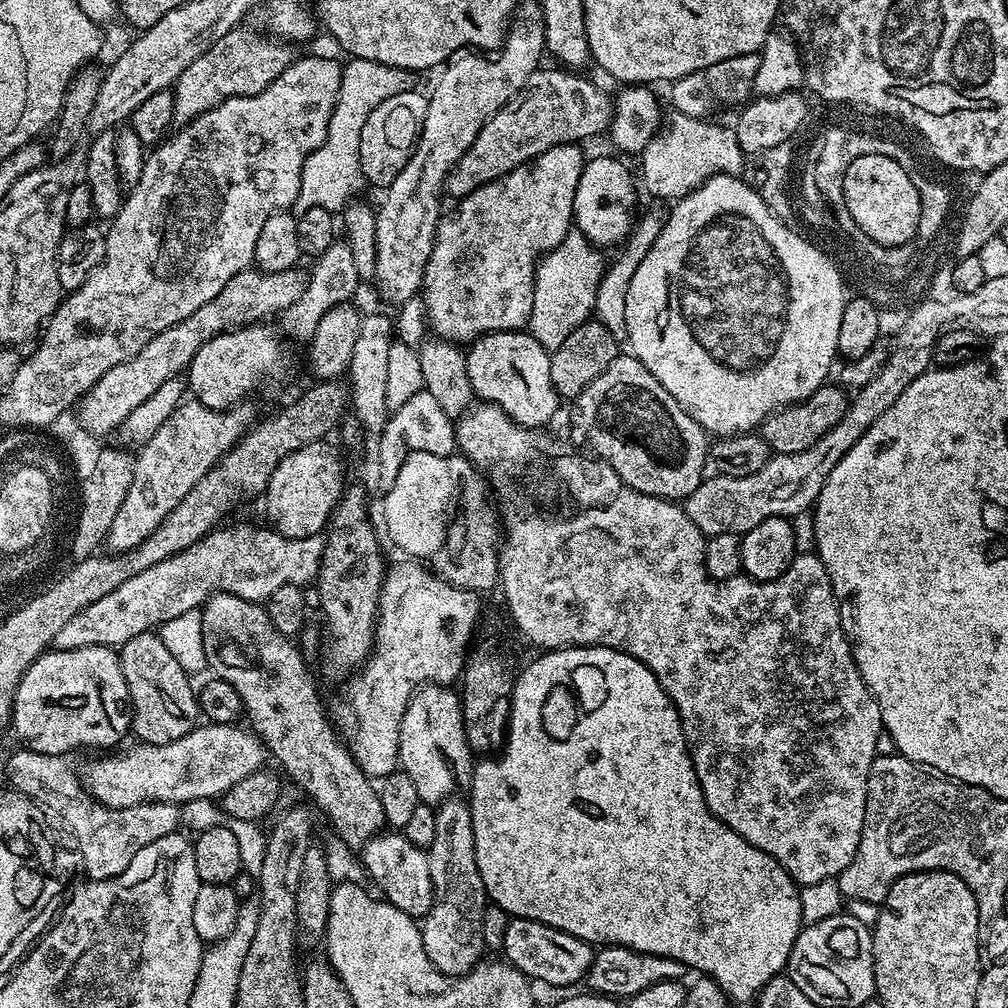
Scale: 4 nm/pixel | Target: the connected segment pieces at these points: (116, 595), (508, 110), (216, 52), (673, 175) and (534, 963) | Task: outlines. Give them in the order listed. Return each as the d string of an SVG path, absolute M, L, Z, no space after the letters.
M267 527L223 528L209 532L197 544L150 566L150 570L134 574L134 578L122 582L122 586L110 590L106 598L90 602L90 606L74 614L74 618L58 630L51 647L64 652L86 646L119 646L138 634L159 629L167 620L197 611L217 592L264 602L278 586L308 586L320 573L322 540L319 535L308 536L305 540L287 540Z
M539 68L523 84L522 90L507 101L484 124L479 131L475 142L471 144L466 155L455 164L445 180L445 193L460 200L468 196L474 189L490 180L500 179L508 172L523 167L555 145L579 143L580 140L594 136L609 129L612 115L615 112L613 97L609 96L590 81L580 77L583 75L574 73L564 68Z
M244 27L232 28L213 41L200 57L194 58L194 62L182 70L171 89L174 98L173 125L188 124L235 96L262 94L262 90L271 86L292 65L294 53L291 43L271 35L268 37L260 32L251 32Z
M671 111L665 115L662 129L656 133L654 139L644 148L640 154L642 159L642 172L646 179L656 181L656 188L664 192L670 200L677 200L688 196L694 189L699 188L711 176L727 175L737 176L743 173L742 168L746 163L746 157L738 140L735 129L718 126L710 120L695 119L693 116L684 115L678 111Z
M512 918L506 926L503 959L523 976L528 977L529 981L541 980L544 984L576 984L580 980L581 983L588 975L593 955L593 945L587 940L579 940L537 920Z

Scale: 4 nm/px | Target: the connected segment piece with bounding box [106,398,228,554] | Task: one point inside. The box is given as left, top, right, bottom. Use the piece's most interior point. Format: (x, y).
(183, 450)

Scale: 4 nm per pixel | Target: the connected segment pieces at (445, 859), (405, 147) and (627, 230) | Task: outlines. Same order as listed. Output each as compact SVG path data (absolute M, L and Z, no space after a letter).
M453 798L450 800L444 800L436 808L436 817L438 822L434 827L438 830L434 833L434 842L427 848L428 865L430 866L430 878L432 879L432 885L434 886L434 902L432 903L432 909L428 911L427 916L423 917L422 927L420 929L422 942L424 943L424 949L426 954L430 958L430 962L434 967L442 973L442 975L449 978L463 978L467 972L475 968L477 964L481 963L482 957L485 955L486 949L484 947L484 939L482 938L482 914L485 908L488 907L490 901L488 899L488 891L484 888L482 882L482 874L478 870L478 862L476 861L476 847L474 846L474 822L472 821L472 805L467 799L460 800L461 798Z
M405 90L386 98L376 106L373 113L362 126L360 144L360 174L372 184L387 186L410 162L412 152L416 149L418 133L426 118L426 100L422 95Z
M600 156L597 160L589 159L584 165L580 181L574 194L574 206L572 207L575 227L584 235L590 243L607 250L611 244L623 245L632 234L636 212L636 188L632 185L632 176L628 168L620 160L611 160L608 156Z

